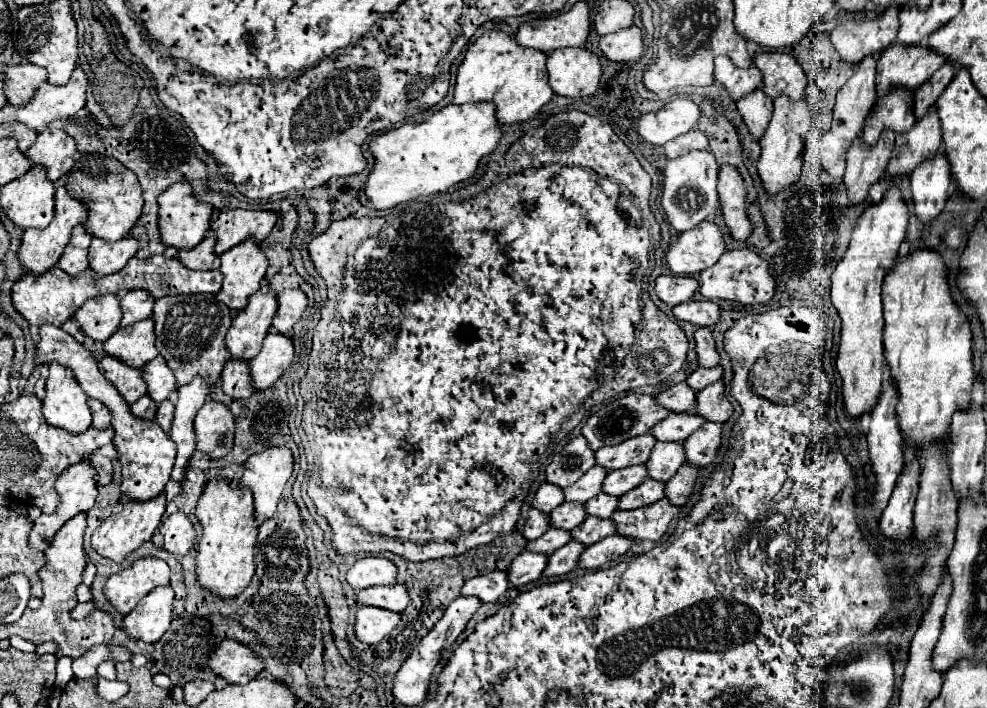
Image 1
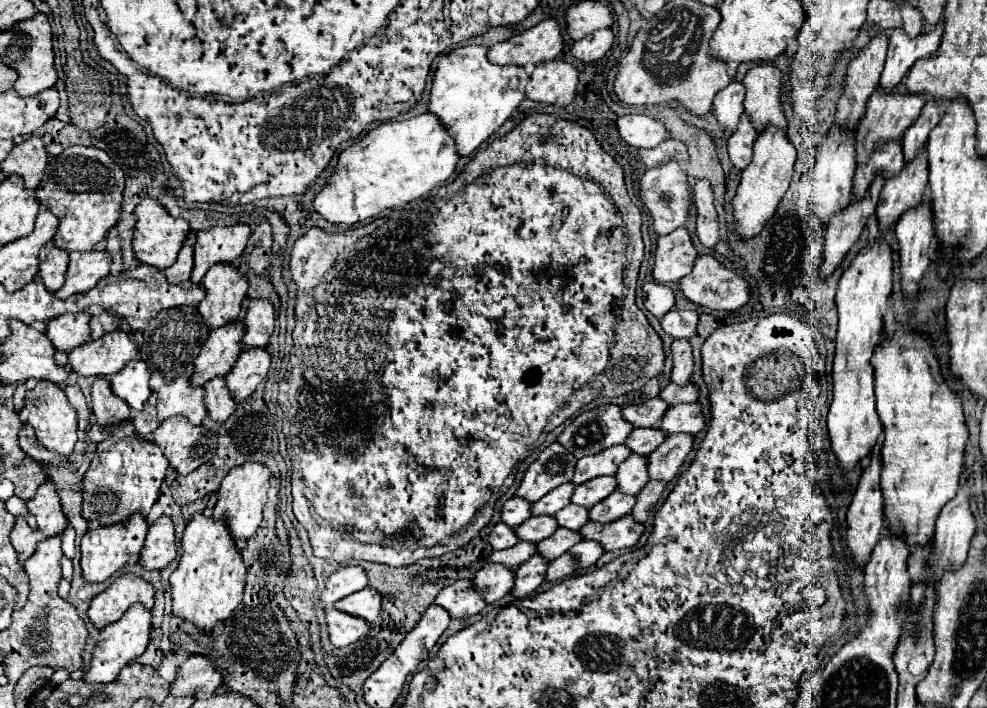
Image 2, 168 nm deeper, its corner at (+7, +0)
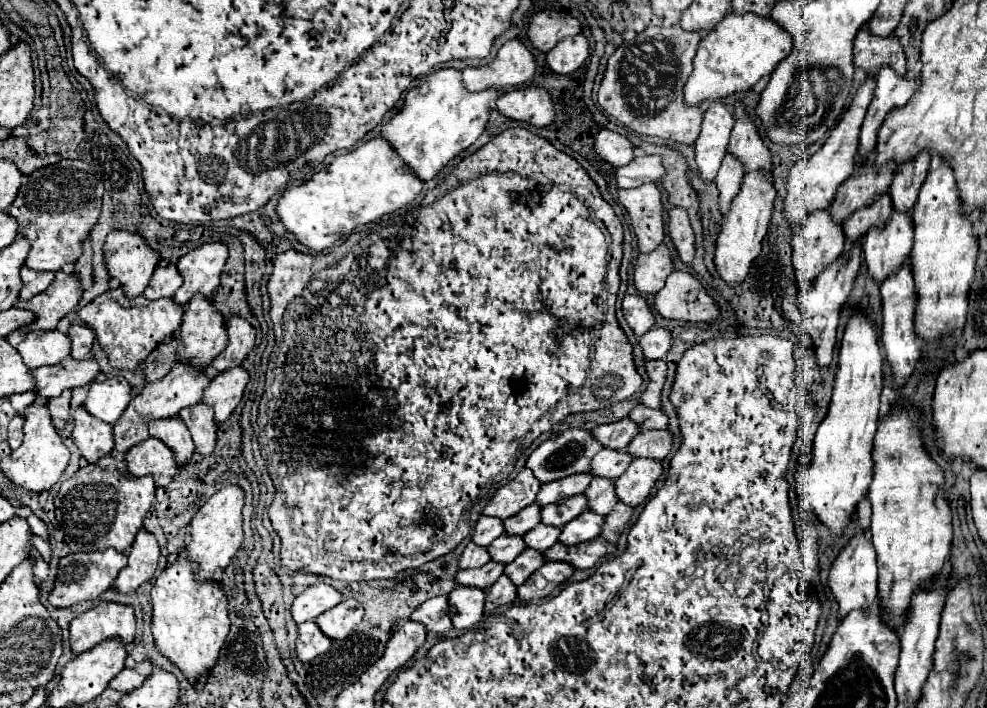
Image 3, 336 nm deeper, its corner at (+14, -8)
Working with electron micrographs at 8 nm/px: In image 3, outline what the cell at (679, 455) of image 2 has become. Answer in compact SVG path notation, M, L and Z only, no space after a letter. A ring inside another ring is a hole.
M632 460L628 470L614 482L618 502L626 506L642 504L660 474L662 466L658 460Z

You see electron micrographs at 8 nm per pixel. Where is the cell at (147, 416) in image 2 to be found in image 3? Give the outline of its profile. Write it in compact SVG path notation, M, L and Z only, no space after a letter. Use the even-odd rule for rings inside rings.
M174 364L164 378L160 378L156 382L146 383L142 392L136 395L136 398L130 400L126 412L112 426L112 430L114 430L114 450L118 454L126 454L126 450L130 450L134 444L148 438L146 426L148 426L150 420L169 418L177 415L182 408L198 404L208 382L210 380L206 378L204 372L194 372L194 368L186 368L186 364Z

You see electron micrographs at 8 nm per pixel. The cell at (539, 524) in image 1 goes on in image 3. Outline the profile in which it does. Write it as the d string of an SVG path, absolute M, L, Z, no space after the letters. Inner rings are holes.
M468 544L458 560L458 568L460 570L466 570L466 568L480 568L484 566L486 562L490 562L490 558L486 556L486 550L484 548L478 548L476 544Z

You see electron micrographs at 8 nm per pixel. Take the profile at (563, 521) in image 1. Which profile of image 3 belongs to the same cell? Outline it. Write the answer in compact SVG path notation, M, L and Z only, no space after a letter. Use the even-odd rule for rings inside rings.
M498 536L490 546L488 546L488 554L490 554L490 560L494 562L502 562L502 564L508 564L512 562L520 552L522 552L522 538L516 538L516 536Z

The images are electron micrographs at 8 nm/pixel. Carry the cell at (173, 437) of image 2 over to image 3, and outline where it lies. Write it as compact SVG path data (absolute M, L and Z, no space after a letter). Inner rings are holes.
M148 438L130 448L124 460L132 476L150 474L158 488L168 486L174 478L174 472L178 472L178 468L174 468L174 458L170 456L170 450L154 438Z

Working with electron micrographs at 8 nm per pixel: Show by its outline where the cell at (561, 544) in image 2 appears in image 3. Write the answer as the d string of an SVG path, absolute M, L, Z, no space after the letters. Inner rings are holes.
M526 548L514 562L510 562L510 564L504 566L504 574L512 580L512 584L520 586L520 584L524 584L526 578L528 578L530 574L534 574L542 564L544 564L544 560L542 560L540 552L530 552L530 550Z

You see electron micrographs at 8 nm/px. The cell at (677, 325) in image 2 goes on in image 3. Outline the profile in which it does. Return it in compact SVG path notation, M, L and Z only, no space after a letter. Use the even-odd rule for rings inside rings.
M652 328L644 336L640 336L640 346L646 360L664 360L670 344L670 332L664 328Z

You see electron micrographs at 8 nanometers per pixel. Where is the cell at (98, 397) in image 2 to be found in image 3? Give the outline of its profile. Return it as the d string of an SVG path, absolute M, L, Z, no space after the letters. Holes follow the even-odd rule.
M76 408L76 412L72 412L72 422L72 442L78 446L86 462L98 462L102 456L108 456L112 452L114 440L110 424L100 424L100 420L94 420L94 416L86 416L82 408Z

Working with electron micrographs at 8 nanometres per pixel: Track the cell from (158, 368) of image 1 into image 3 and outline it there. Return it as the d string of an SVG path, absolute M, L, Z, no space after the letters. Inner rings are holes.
M106 378L102 382L92 382L86 400L82 402L82 408L92 414L94 418L114 424L122 412L126 410L126 404L132 398L132 388L128 386L126 378Z

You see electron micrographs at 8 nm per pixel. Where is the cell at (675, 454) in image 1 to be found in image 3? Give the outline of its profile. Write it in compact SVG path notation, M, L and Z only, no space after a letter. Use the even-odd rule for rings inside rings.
M594 478L588 484L588 492L584 492L584 496L588 498L588 510L592 510L594 514L600 514L600 516L606 516L618 502L618 500L614 500L614 482L612 480Z

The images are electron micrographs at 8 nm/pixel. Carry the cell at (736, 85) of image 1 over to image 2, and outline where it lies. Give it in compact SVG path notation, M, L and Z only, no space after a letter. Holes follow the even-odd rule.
M731 80L721 92L717 92L713 100L713 110L721 126L727 134L731 134L743 114L743 100L745 100L745 86L743 82Z

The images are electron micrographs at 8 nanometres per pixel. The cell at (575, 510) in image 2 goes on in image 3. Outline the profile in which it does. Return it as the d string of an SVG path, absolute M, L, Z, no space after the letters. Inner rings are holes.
M538 524L530 532L526 532L526 536L522 536L522 540L524 540L526 548L544 552L546 548L550 548L558 542L558 532L560 532L560 528L546 528L544 524Z

